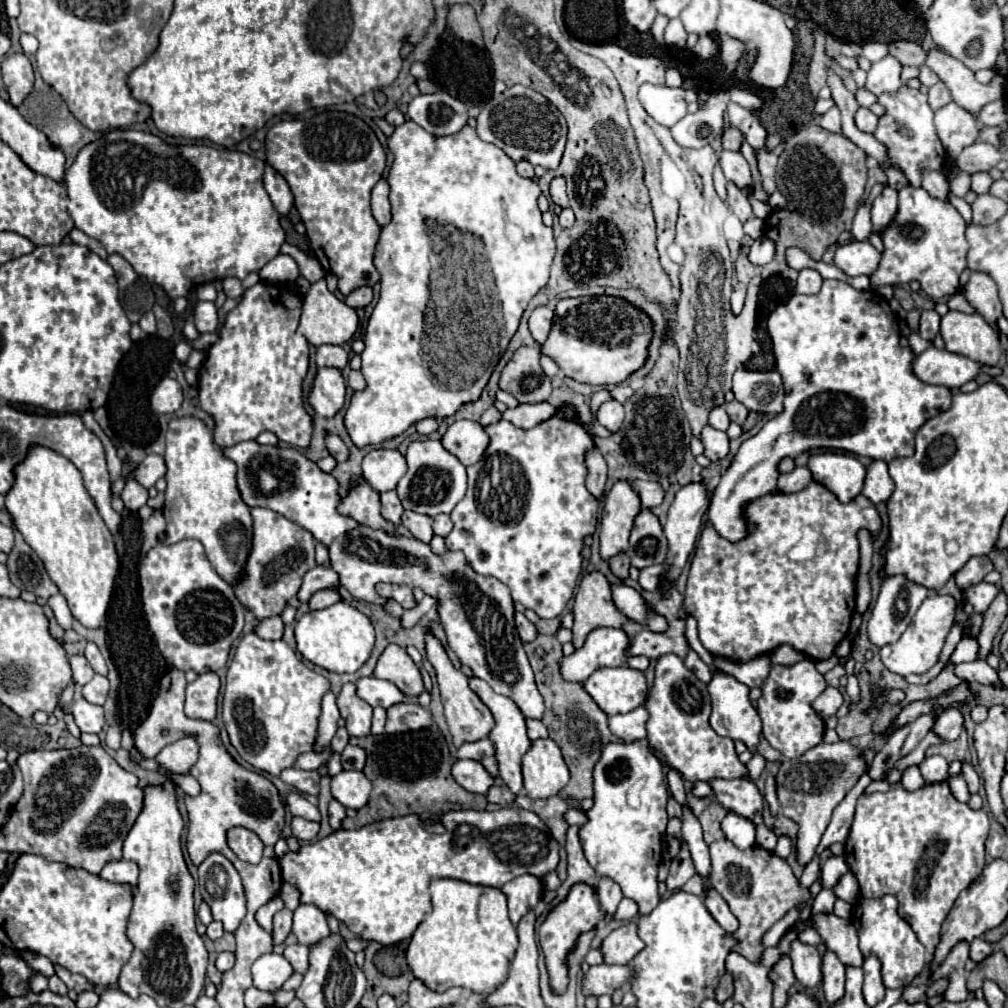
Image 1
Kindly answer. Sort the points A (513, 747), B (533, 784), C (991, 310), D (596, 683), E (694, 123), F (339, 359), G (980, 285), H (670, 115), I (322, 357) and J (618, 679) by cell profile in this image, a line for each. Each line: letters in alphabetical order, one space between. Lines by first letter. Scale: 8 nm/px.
A
B
C G
D J
E
F I
H

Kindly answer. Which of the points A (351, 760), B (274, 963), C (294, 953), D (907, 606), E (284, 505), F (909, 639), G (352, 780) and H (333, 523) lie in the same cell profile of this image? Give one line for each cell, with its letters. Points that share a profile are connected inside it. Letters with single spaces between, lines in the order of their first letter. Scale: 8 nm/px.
A
B
C
D
E H
F
G

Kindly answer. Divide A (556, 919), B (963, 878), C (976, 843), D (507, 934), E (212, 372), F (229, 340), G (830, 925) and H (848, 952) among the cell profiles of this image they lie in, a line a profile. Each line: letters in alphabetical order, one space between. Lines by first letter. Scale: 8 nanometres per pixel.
A
B C
D
E F
G H

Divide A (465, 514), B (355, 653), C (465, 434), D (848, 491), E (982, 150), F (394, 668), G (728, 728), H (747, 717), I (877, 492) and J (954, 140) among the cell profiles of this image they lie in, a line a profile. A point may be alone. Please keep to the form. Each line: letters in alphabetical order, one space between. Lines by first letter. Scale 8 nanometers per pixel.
A
B
C
D
E
F
G H
I
J

